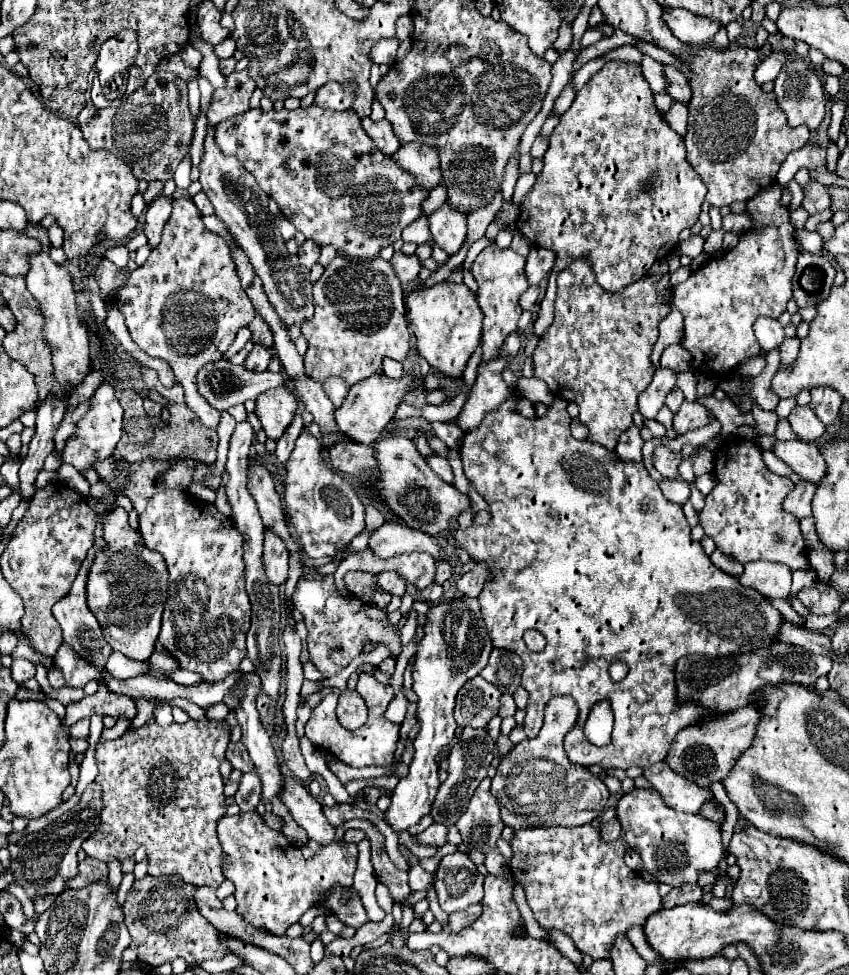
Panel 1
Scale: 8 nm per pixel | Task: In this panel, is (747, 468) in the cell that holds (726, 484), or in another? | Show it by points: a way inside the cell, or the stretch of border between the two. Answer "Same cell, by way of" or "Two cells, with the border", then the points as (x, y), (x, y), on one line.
Same cell, by way of (735, 471)

